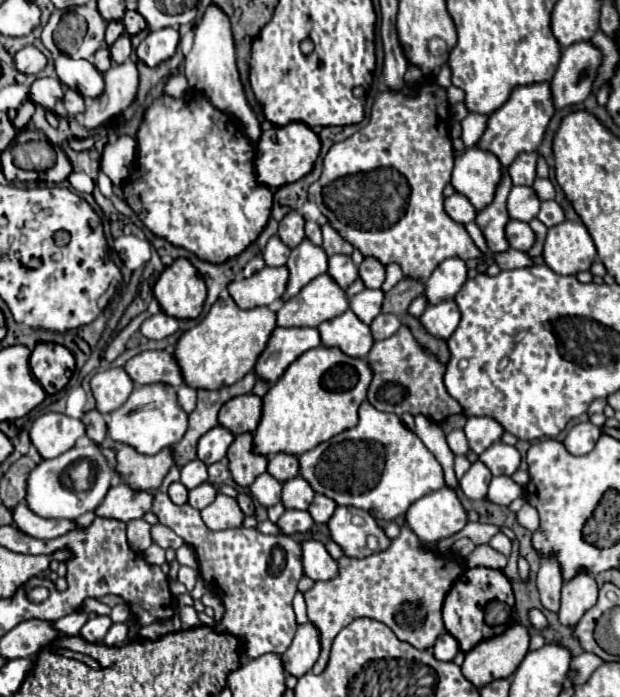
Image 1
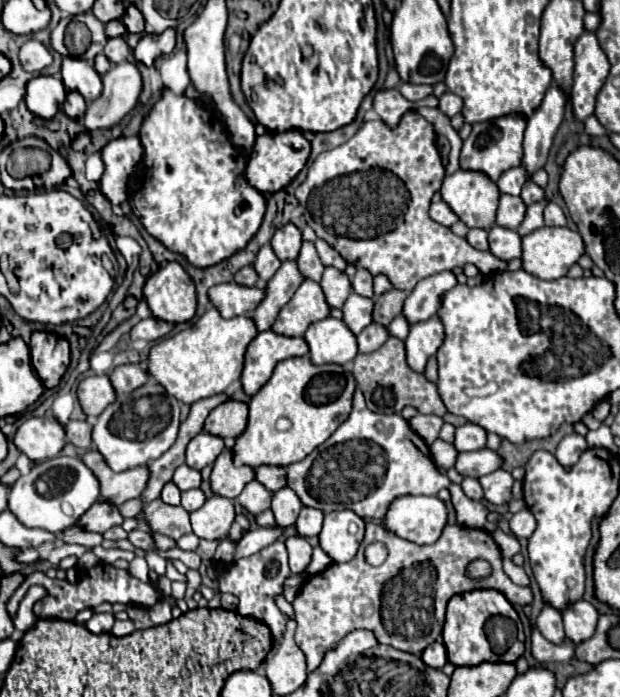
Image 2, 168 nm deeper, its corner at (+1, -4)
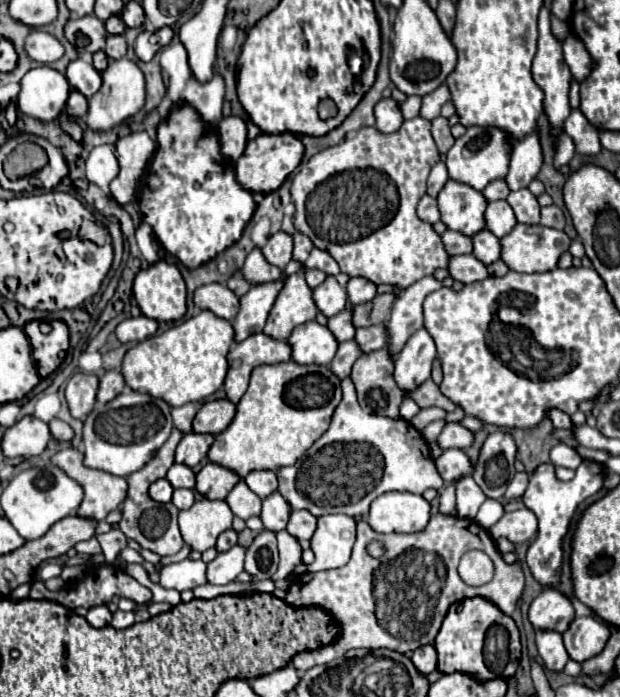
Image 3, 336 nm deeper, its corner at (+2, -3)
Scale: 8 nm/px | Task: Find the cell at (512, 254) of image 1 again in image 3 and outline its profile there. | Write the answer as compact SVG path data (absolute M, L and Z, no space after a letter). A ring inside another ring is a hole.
M423 117L403 121L401 129L391 135L377 131L377 127L363 127L351 139L313 155L301 167L301 171L295 175L293 185L291 185L291 201L297 207L293 223L295 223L297 231L301 231L303 235L307 235L313 241L315 247L331 253L331 257L339 263L341 271L347 273L349 277L359 275L359 277L373 281L375 285L387 283L387 285L395 285L399 289L407 289L415 281L419 281L427 275L433 275L437 269L447 269L449 259L451 259L449 253L445 251L445 245L441 243L441 235L431 225L427 225L425 221L421 221L417 217L417 201L425 195L425 189L427 189L425 183L429 177L429 171L433 169L433 165L437 161L439 161L439 151L431 137L431 121L427 121ZM359 171L385 173L389 177L389 181L395 183L397 193L399 193L399 205L397 205L395 213L389 211L389 195L387 195L387 189L383 189L383 183L387 187L387 177L379 177L379 183L375 185L375 177L365 175L365 177L361 177L361 181L363 181L361 185L365 185L365 187L355 187L355 189L361 189L361 193L353 191L353 177Z

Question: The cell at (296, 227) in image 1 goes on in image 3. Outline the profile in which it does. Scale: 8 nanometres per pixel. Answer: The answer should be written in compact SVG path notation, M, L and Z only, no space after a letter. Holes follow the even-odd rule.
M279 231L275 235L269 237L267 245L261 247L265 259L271 265L277 265L279 269L285 269L285 265L291 261L293 257L293 237L285 231Z

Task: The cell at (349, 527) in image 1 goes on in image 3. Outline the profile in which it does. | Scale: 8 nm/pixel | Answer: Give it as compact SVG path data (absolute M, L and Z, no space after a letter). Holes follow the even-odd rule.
M325 515L317 523L317 531L311 537L311 549L315 561L303 565L303 571L335 569L349 561L355 543L355 519L349 515Z

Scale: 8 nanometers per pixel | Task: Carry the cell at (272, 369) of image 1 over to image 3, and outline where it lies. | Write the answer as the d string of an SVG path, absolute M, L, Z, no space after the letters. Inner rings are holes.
M265 333L249 335L245 341L235 343L229 351L229 373L225 377L225 391L229 401L237 403L249 387L249 375L253 367L265 363L281 363L291 359L291 347L287 341L273 339Z

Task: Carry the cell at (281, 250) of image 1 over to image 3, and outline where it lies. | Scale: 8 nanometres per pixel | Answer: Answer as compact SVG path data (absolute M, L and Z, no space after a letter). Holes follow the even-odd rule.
M255 247L247 259L245 259L245 265L243 265L243 271L245 271L245 279L253 285L257 283L269 283L269 281L275 281L281 277L281 269L279 267L273 267L263 255L261 255L261 249Z

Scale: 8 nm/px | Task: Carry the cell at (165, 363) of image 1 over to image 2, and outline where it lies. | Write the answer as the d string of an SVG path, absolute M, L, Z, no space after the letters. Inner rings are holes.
M124 364L110 372L110 382L116 392L116 396L126 396L126 392L134 392L148 380L146 368L140 368L136 364Z

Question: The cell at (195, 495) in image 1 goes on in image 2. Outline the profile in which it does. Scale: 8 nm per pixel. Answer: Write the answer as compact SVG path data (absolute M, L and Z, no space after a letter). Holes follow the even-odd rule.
M198 488L198 490L186 490L186 492L182 492L182 502L180 502L180 506L184 508L184 510L188 510L188 512L194 512L194 510L198 510L202 504L204 504L204 492Z

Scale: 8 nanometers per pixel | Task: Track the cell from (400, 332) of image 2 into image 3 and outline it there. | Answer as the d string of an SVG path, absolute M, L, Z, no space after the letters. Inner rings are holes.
M373 325L373 327L365 327L365 329L357 329L355 339L357 339L361 351L369 353L369 351L385 347L389 343L389 333L387 333L385 325Z

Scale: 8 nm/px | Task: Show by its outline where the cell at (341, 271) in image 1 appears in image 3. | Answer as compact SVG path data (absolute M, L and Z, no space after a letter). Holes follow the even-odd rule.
M329 275L319 287L313 289L313 299L317 309L327 317L337 315L347 305L347 293L333 275Z

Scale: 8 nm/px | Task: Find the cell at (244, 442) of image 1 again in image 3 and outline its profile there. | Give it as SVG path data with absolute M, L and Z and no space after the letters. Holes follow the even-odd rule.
M209 461L197 473L195 489L207 499L225 499L239 481L241 481L241 477L235 471L229 471L227 467L221 467L221 465Z

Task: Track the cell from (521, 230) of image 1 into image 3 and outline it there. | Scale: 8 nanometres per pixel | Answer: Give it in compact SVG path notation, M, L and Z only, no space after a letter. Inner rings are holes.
M483 229L477 235L473 235L473 255L485 265L491 265L493 261L497 261L501 257L499 237L493 235L489 229Z

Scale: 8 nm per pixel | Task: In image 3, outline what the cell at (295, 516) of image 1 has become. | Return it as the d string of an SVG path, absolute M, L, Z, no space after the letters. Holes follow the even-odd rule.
M235 545L225 553L219 553L209 565L207 565L207 579L211 585L227 585L231 583L241 571L243 571L243 559L245 559L245 547Z

